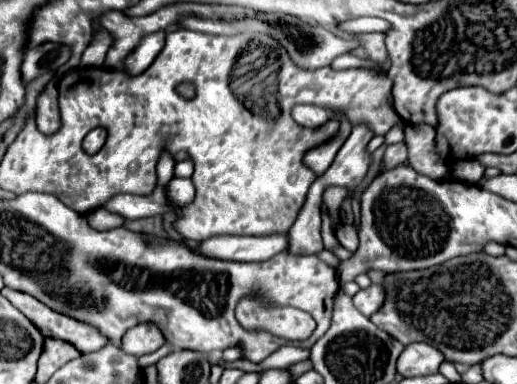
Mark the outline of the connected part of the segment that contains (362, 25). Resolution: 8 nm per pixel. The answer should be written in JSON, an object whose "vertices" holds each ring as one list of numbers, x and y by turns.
{"vertices":[[359,17,353,21,341,23,339,27,343,31,349,31,349,33,371,33,371,31,387,33,389,31,389,23,385,23,383,19,377,19,377,17]]}

